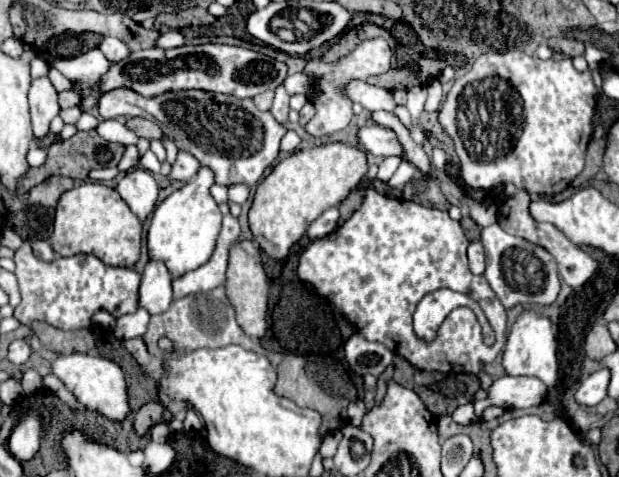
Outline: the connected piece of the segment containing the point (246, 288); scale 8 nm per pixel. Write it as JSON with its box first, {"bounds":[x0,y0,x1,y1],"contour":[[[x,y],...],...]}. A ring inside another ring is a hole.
{"bounds":[226,241,270,339],"contour":[[[238,241],[230,249],[228,273],[226,273],[226,295],[236,309],[238,325],[246,335],[262,339],[268,331],[268,301],[270,301],[270,279],[262,267],[262,255],[254,241]]]}

